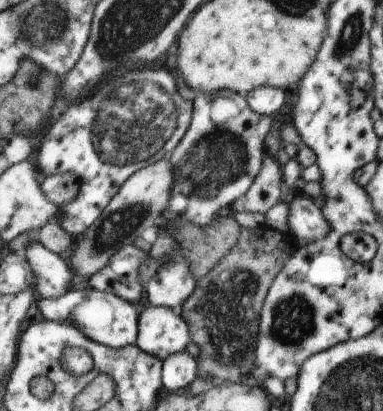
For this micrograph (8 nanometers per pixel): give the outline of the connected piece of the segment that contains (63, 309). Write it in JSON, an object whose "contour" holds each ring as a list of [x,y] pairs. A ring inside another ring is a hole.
{"contour":[[[93,287],[83,290],[71,289],[62,297],[54,299],[42,299],[38,303],[38,309],[47,321],[72,323],[87,338],[97,341],[99,344],[114,348],[124,349],[137,343],[141,316],[134,303],[112,293],[100,291]]]}

